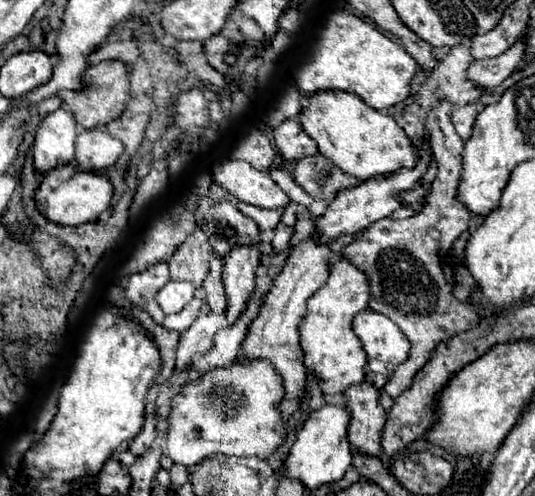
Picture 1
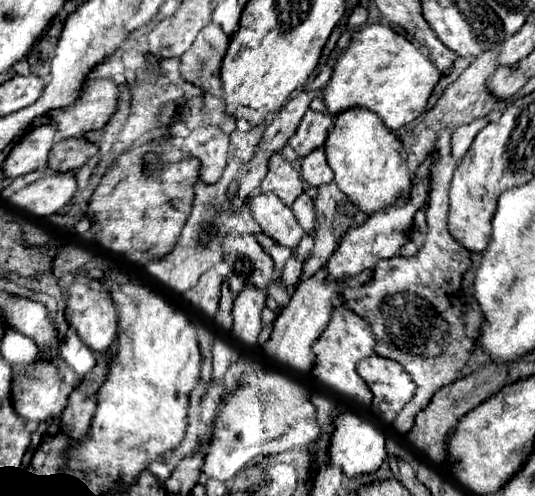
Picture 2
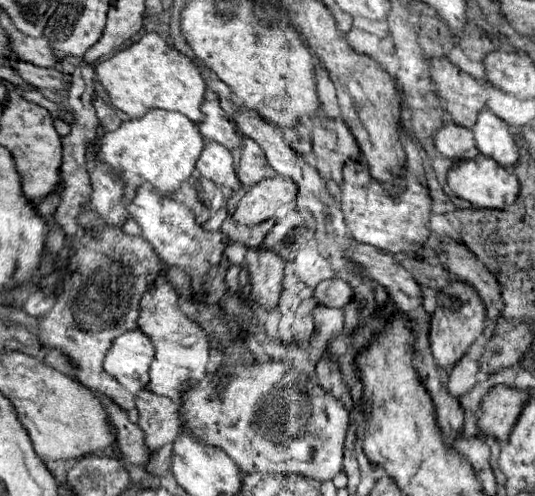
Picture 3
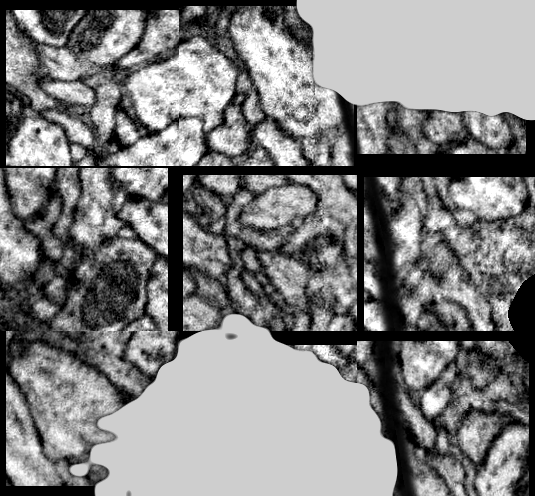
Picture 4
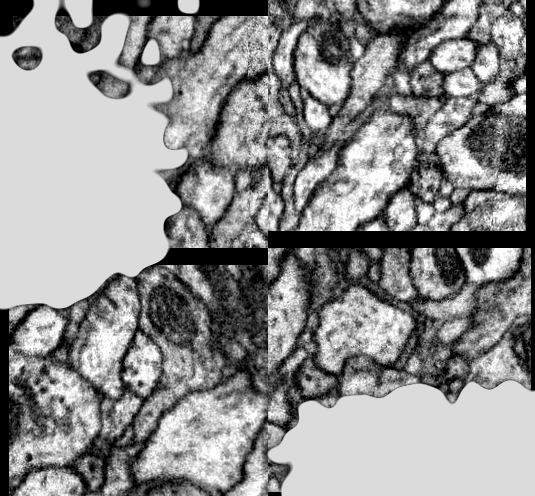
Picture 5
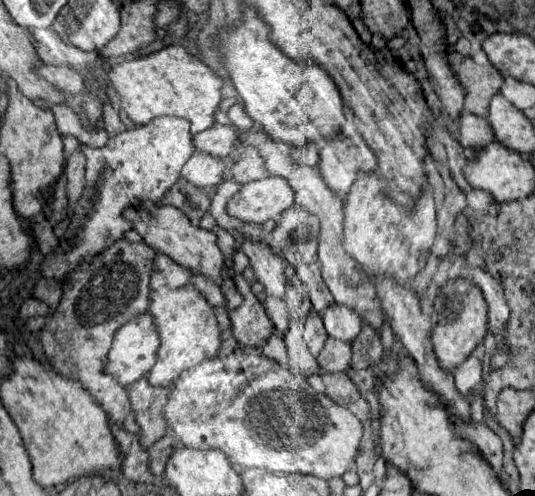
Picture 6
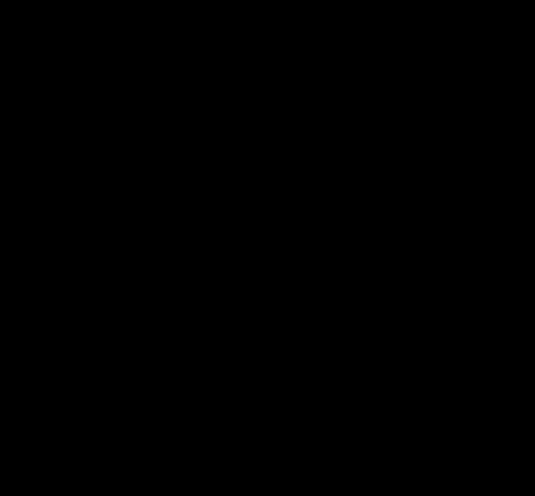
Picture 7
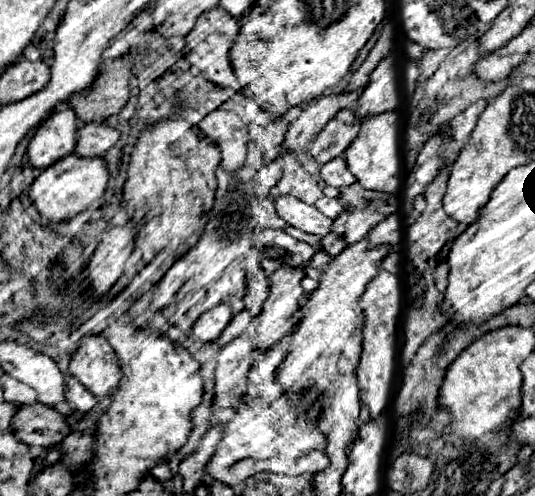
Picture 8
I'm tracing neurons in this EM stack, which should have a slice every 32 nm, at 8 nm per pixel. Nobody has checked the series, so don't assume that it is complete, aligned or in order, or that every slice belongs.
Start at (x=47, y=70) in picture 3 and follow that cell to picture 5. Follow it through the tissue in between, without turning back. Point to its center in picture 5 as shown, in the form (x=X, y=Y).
(x=452, y=331)

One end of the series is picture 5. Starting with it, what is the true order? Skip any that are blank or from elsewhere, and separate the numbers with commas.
5, 6, 4, 3, 1, 2, 8

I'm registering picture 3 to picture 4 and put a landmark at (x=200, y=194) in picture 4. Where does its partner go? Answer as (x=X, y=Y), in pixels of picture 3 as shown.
(x=201, y=184)

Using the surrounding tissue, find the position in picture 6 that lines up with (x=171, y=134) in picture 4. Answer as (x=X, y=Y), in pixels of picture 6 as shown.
(x=154, y=129)

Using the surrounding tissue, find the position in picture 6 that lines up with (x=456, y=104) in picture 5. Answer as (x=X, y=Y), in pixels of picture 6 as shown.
(x=341, y=378)

